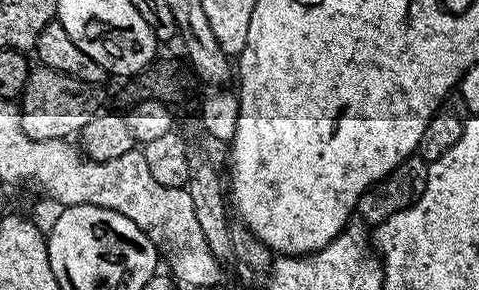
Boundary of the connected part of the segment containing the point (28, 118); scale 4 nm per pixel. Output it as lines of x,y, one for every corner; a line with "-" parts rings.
34,66
29,72
25,90
19,96
21,124
27,137
47,141
48,139
69,139
76,136
98,114
94,88
70,75
59,73
50,67

